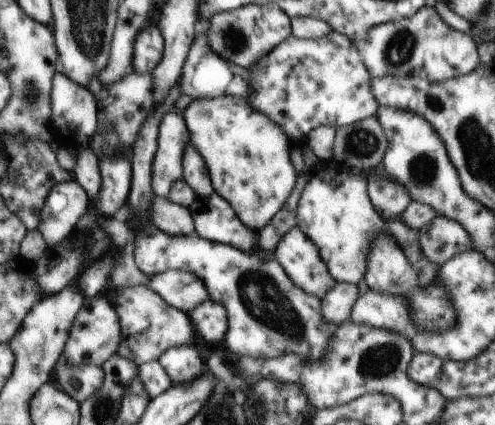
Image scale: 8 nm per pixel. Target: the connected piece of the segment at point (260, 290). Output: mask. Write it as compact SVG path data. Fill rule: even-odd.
M149 221L138 225L133 232L135 234L134 258L139 270L150 277L169 269L190 270L203 281L211 300L227 306L229 330L225 344L237 356L245 354L245 356L268 359L291 353L300 356L308 363L319 362L326 356L328 345L339 325L330 323L322 315L321 299L318 296L307 294L302 288L295 286L277 259L264 259L255 252L248 253L234 246L211 242L197 235L172 237Z

